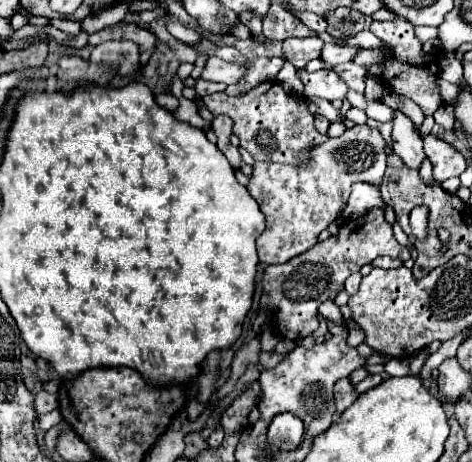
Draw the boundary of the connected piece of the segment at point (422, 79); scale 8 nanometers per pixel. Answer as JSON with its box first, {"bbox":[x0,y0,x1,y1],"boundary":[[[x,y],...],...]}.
{"bbox":[354,19,442,115],"boundary":[[[394,19],[394,21],[372,21],[372,33],[388,43],[388,49],[384,53],[380,51],[360,51],[354,59],[358,65],[370,65],[370,63],[386,63],[386,71],[382,75],[384,83],[390,85],[396,93],[410,97],[414,103],[420,105],[420,109],[426,115],[432,115],[440,103],[442,97],[438,93],[438,53],[426,55],[422,51],[422,43],[414,35],[414,25],[406,19]]]}

